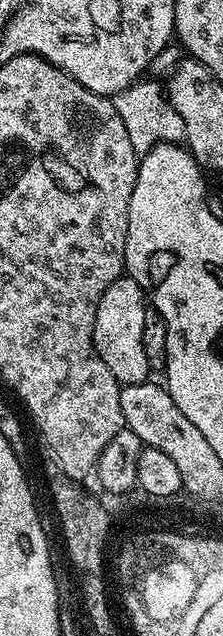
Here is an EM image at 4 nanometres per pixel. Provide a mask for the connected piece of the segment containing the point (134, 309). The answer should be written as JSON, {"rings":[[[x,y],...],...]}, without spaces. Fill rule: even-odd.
{"rings":[[[122,276],[103,292],[99,300],[99,308],[95,312],[95,328],[93,343],[97,355],[107,364],[111,376],[122,386],[139,384],[150,377],[151,371],[147,364],[147,352],[143,352],[143,324],[147,309],[147,295],[141,285],[128,276]]]}

